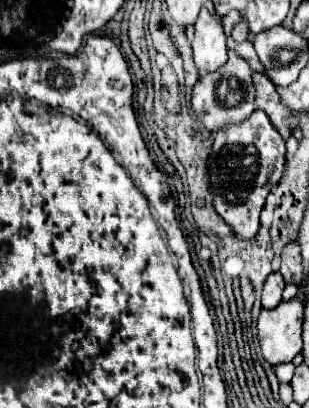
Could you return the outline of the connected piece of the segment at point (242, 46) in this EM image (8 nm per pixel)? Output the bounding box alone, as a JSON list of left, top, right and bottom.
[228,37,264,73]

